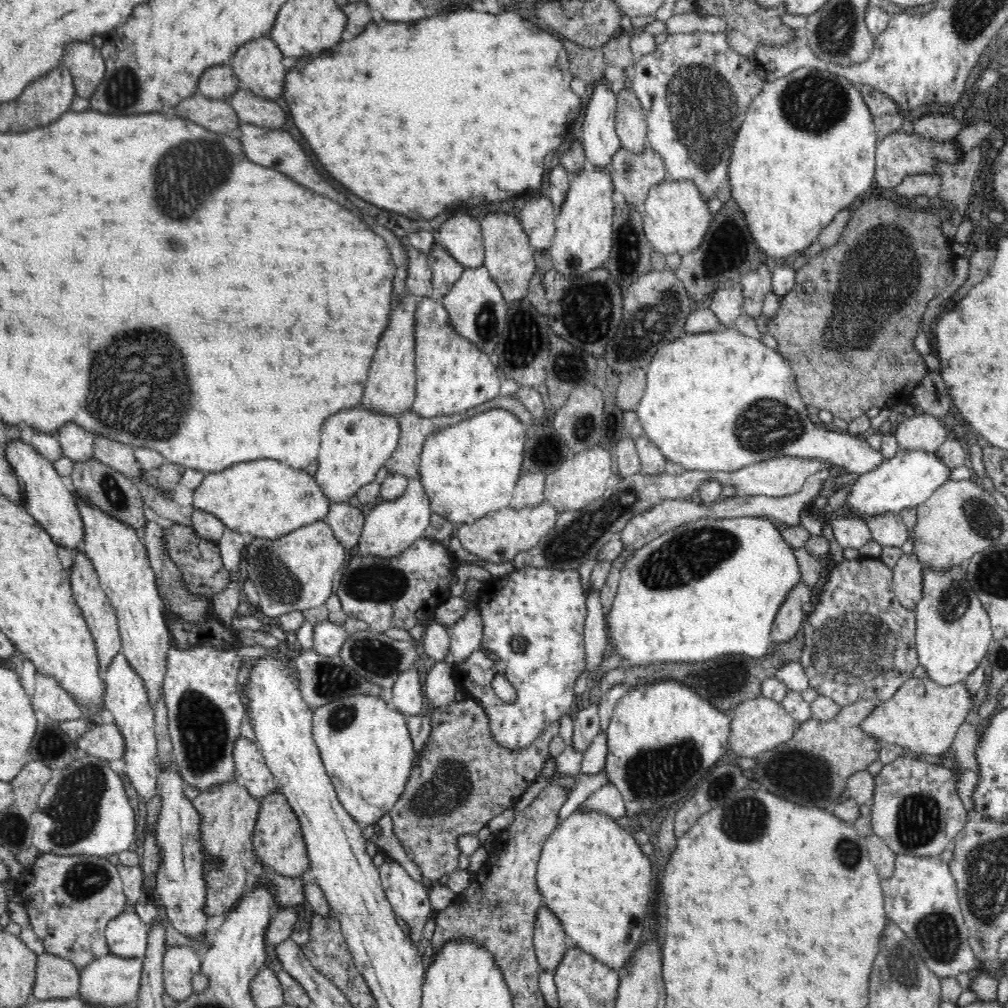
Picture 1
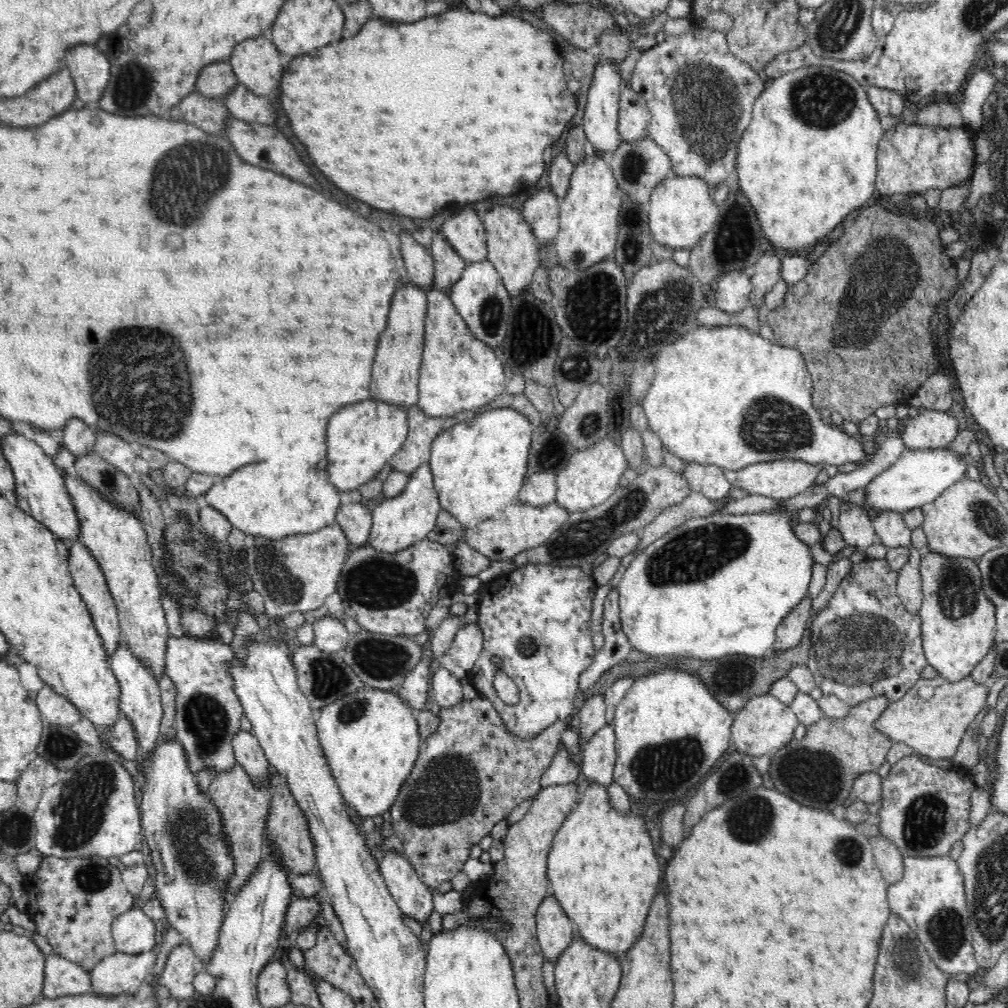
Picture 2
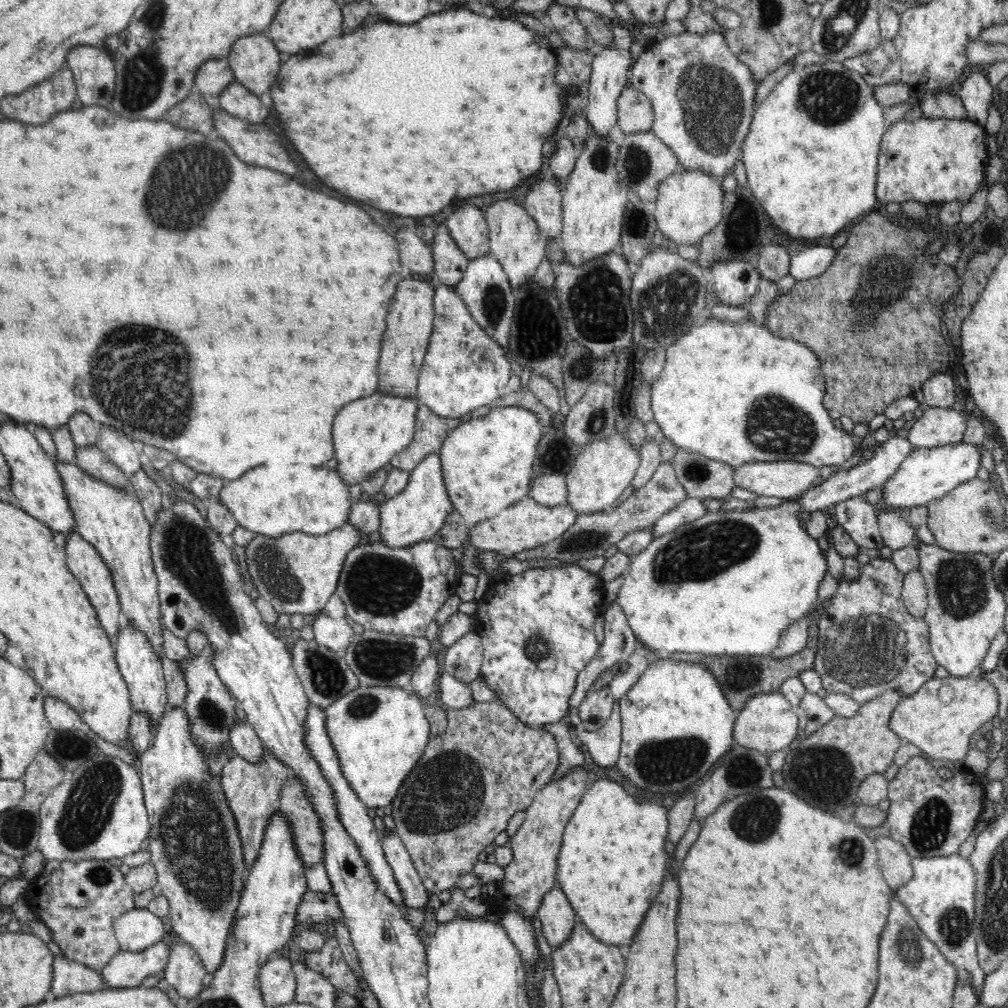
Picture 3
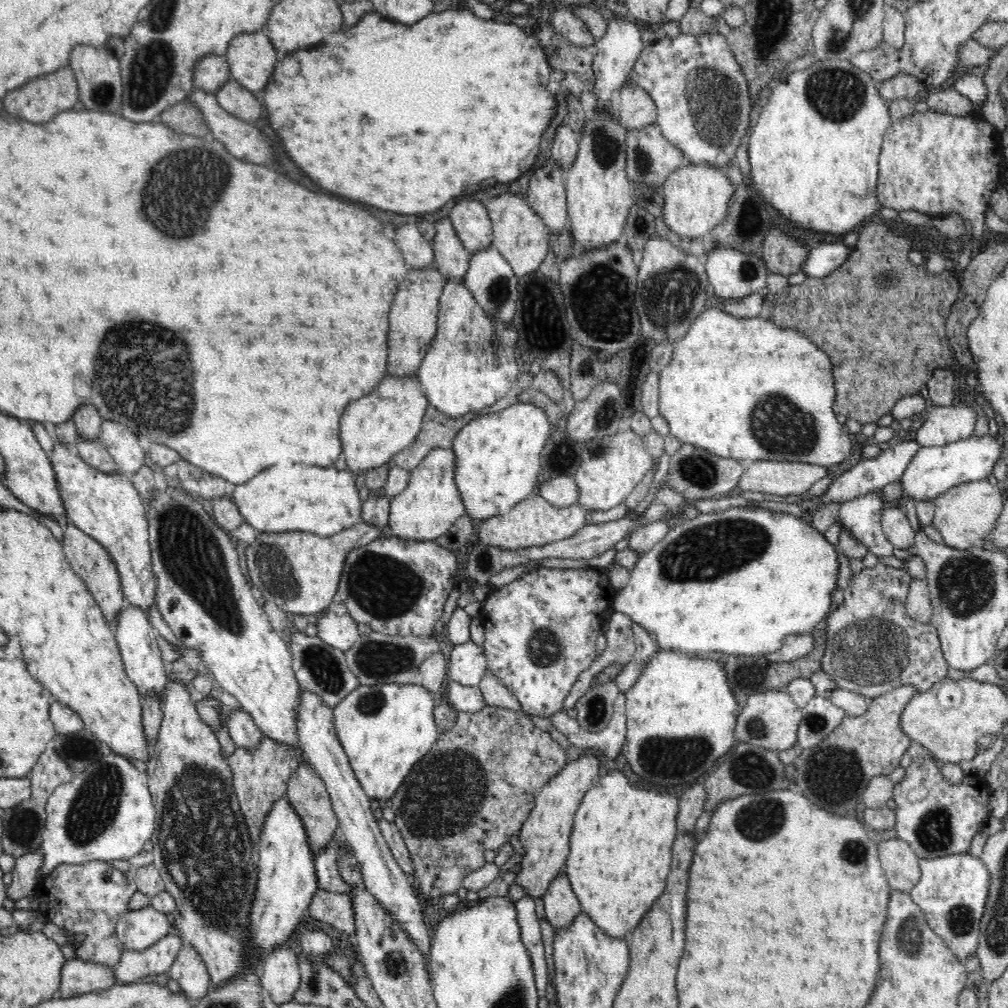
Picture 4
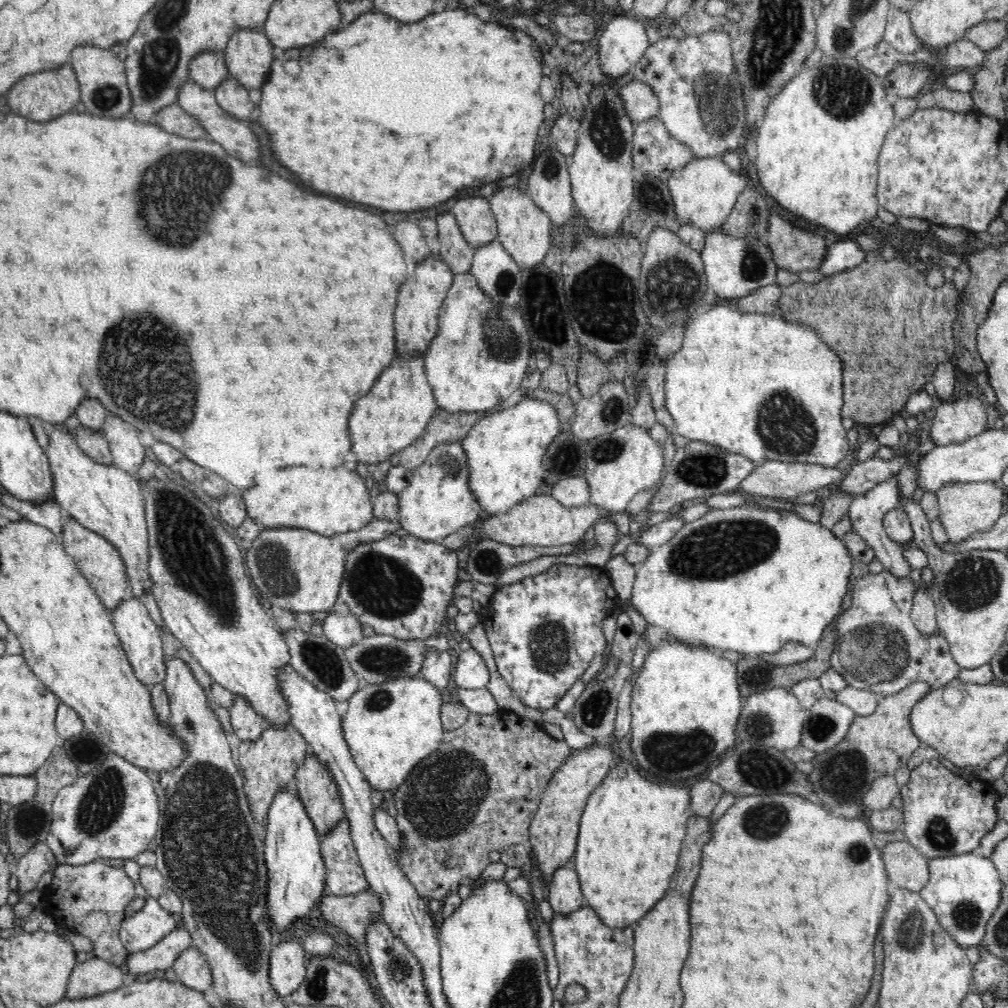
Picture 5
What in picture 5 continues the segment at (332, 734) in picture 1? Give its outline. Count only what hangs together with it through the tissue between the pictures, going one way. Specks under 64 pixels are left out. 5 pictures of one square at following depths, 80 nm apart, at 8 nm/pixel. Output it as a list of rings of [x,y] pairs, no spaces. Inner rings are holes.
[[[421,676],[367,684],[350,698],[341,721],[344,739],[371,789],[392,794],[423,759],[440,748],[446,734],[440,715],[443,704],[441,690]]]

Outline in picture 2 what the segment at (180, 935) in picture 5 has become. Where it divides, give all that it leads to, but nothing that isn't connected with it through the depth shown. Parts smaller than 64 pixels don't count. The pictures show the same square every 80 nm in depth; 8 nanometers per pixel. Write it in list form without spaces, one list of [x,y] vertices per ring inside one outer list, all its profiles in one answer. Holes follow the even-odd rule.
[[[156,950],[139,955],[116,951],[90,968],[92,991],[98,995],[118,996],[138,992],[141,982],[148,980],[156,966]]]

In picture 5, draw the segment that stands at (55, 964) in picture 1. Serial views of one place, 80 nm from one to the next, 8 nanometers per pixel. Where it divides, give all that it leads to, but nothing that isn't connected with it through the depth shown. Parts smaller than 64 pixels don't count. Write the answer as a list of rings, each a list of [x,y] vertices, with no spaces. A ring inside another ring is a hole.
[[[90,957],[74,966],[65,996],[68,999],[96,996],[116,990],[128,981],[127,974],[122,972],[120,966]]]

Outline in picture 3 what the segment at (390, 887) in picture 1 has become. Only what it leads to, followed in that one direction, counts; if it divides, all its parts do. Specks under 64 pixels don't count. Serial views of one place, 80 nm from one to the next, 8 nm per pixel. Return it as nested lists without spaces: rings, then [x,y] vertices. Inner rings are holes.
[[[384,829],[383,849],[384,857],[394,871],[396,883],[404,895],[404,905],[410,908],[426,909],[430,894],[396,830]]]

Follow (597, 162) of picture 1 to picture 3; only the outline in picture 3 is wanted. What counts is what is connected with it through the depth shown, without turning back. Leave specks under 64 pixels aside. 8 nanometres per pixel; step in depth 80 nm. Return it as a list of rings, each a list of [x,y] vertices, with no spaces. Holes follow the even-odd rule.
[[[617,22],[610,23],[613,34],[613,43],[604,45],[601,53],[597,54],[591,64],[591,79],[588,90],[588,111],[586,119],[588,119],[589,129],[594,129],[598,135],[602,137],[616,136],[617,124],[617,100],[622,90],[628,86],[629,73],[632,64],[632,34],[628,32],[626,26],[622,26]]]

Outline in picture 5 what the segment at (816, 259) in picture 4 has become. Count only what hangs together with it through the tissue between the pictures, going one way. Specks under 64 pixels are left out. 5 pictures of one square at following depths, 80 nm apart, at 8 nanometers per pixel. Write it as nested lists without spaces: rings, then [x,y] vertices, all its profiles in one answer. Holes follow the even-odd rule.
[[[836,242],[827,249],[825,260],[820,262],[820,266],[816,268],[824,276],[832,276],[839,272],[844,272],[846,268],[854,268],[858,264],[866,261],[867,253],[856,250],[858,244],[856,242]]]

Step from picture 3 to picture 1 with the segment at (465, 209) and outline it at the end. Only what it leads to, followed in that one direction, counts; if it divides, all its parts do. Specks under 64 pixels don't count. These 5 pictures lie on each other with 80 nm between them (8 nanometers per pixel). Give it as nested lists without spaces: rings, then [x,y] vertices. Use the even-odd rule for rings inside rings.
[[[466,214],[448,218],[437,230],[436,239],[464,268],[476,268],[484,264],[483,234],[476,218]]]

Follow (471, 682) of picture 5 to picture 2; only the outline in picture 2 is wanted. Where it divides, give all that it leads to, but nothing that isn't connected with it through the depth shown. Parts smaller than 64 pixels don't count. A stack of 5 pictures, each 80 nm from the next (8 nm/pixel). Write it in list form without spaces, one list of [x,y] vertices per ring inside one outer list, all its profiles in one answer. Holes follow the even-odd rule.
[[[477,622],[464,624],[452,641],[451,647],[439,658],[440,665],[462,681],[475,668],[483,649],[483,632]]]

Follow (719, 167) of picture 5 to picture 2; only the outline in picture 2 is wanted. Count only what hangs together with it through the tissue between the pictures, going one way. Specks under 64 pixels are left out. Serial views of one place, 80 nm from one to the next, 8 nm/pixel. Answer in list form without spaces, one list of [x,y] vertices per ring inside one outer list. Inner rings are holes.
[[[670,174],[664,178],[652,192],[648,202],[650,220],[650,233],[653,241],[658,241],[665,248],[692,250],[705,234],[717,224],[719,220],[719,207],[713,200],[714,191],[706,181],[696,176],[676,176]]]

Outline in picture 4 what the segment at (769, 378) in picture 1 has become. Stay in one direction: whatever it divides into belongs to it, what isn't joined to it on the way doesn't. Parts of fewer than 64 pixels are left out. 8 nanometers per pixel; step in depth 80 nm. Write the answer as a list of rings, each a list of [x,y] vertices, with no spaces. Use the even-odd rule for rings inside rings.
[[[712,307],[692,322],[683,337],[674,341],[672,360],[658,376],[658,408],[662,418],[668,421],[670,434],[682,444],[696,445],[746,464],[783,461],[827,468],[841,464],[853,454],[852,442],[832,409],[836,398],[832,361],[810,338],[804,337],[804,333],[782,329],[762,315],[739,318]]]

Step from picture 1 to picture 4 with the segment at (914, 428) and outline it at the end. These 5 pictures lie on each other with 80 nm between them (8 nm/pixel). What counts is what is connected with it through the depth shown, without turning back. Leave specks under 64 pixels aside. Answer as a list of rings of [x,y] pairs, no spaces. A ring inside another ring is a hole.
[[[929,405],[928,418],[916,431],[916,442],[923,447],[941,447],[972,436],[978,413],[967,405]]]

